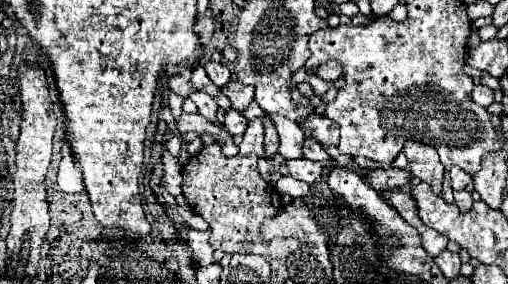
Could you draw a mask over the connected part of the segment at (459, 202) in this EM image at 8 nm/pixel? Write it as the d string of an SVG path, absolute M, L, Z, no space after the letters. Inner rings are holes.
M454 191L454 203L462 213L466 213L474 201L472 201L472 195L468 191Z

